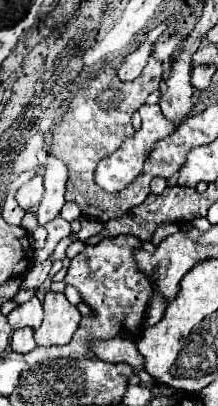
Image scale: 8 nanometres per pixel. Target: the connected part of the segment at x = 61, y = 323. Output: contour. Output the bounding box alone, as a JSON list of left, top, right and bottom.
[35,292,81,346]

